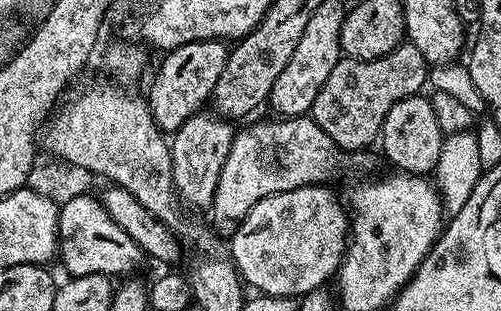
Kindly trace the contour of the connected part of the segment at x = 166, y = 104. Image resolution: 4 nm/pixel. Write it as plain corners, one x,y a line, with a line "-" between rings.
199,40
173,48
165,55
168,57
157,66
152,85
146,91
148,109
161,132
177,132
194,113
211,101
214,86
218,86
218,78
222,78
229,51
229,45
223,40

